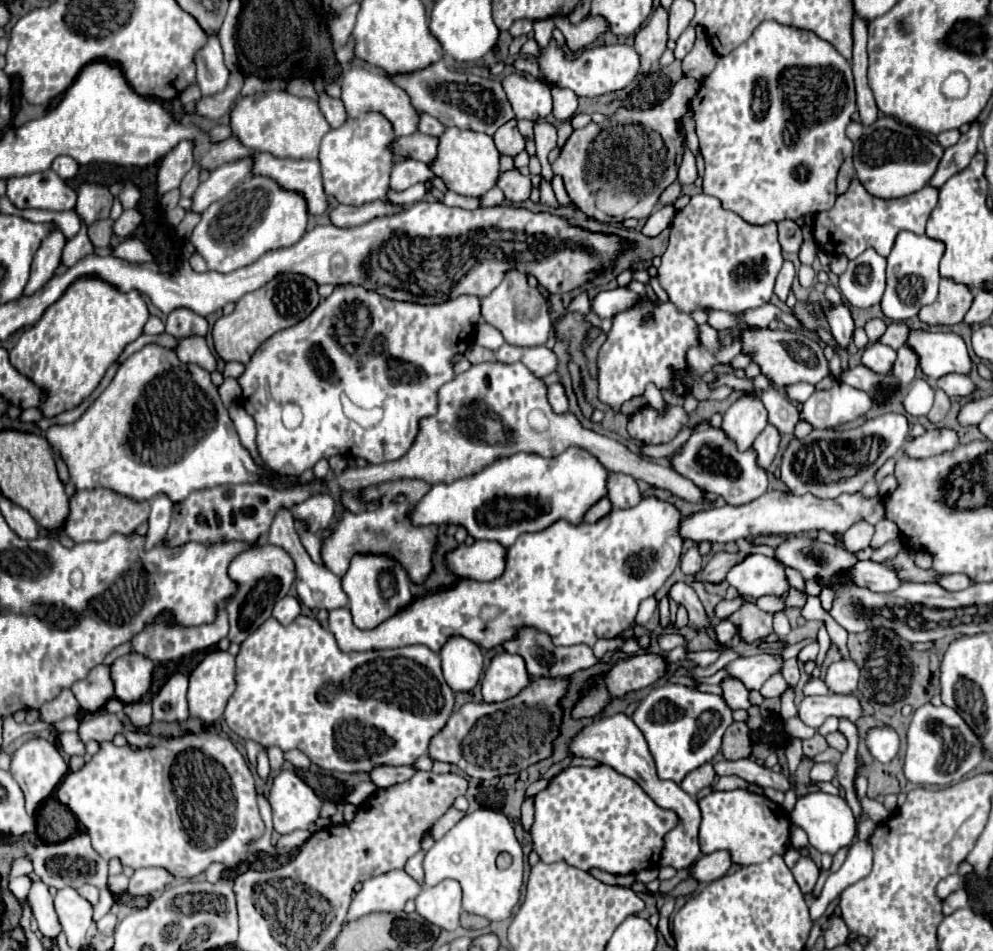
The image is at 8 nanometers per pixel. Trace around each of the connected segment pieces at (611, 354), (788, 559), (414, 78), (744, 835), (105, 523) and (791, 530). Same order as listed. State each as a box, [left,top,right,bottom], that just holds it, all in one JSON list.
[[599,299,699,411],[777,537,857,581],[393,59,515,135],[701,789,791,865],[39,489,149,543],[679,491,885,541]]

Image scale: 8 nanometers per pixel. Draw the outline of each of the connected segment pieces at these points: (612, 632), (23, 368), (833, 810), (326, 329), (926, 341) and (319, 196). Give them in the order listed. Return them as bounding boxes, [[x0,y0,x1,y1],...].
[[329,495,683,653],[9,277,147,417],[791,791,855,855],[237,285,481,475],[905,329,971,379],[253,153,329,215]]

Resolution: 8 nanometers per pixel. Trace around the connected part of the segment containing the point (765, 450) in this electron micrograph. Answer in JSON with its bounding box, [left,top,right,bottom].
[753,425,781,469]

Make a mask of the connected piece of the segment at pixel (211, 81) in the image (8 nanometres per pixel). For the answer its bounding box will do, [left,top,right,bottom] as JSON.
[195,37,229,95]

